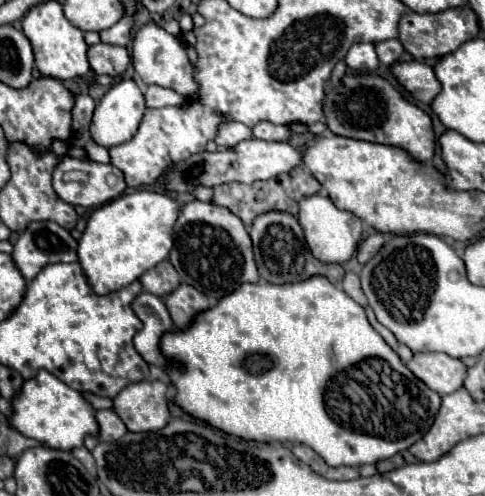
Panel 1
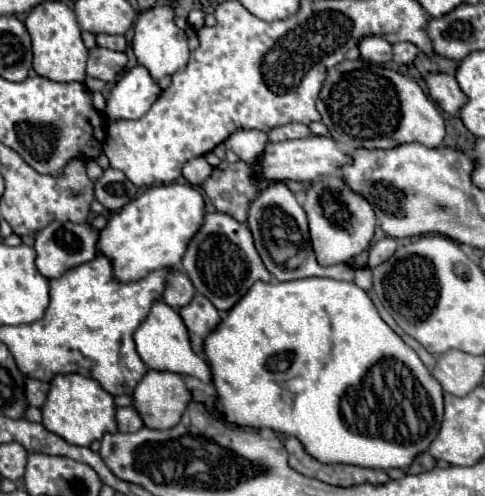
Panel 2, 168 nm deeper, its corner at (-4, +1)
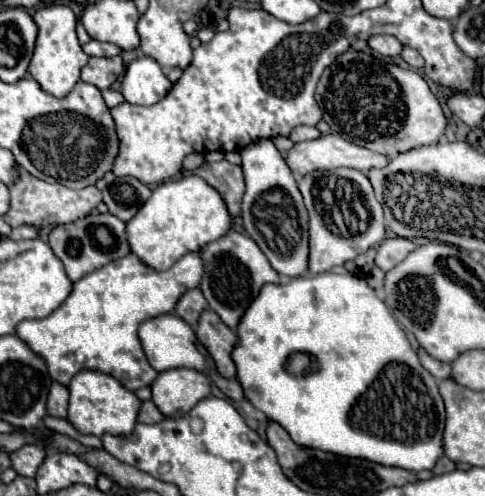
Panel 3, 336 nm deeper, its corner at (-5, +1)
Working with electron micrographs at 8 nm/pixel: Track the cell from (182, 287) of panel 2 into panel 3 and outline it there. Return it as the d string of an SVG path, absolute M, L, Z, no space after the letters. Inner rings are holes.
M190 289L188 293L184 293L176 305L176 315L182 317L186 323L190 323L192 327L198 325L198 317L202 315L202 311L208 307L204 295L200 289Z

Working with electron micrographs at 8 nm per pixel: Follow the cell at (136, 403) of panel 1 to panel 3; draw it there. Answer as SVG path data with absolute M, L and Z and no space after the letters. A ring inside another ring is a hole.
M196 369L162 371L152 383L152 401L166 417L178 417L190 411L194 403L212 395L210 377Z

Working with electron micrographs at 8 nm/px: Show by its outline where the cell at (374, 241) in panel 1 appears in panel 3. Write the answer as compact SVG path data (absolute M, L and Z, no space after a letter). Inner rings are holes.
M394 237L394 239L386 239L380 247L378 247L378 255L376 255L376 265L384 271L390 271L392 267L396 267L400 261L404 261L408 257L408 253L412 253L416 249L416 243L410 239L402 239L402 237Z

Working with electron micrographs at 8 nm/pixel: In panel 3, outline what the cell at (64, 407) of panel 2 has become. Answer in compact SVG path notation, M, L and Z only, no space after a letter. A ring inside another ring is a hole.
M80 371L70 383L70 407L68 421L84 435L122 435L130 437L134 433L136 417L142 401L134 395L134 391L126 389L118 379L100 371Z

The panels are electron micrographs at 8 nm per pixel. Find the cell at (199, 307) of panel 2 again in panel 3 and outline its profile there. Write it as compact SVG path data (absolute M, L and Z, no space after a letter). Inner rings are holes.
M208 309L202 313L202 317L198 321L196 335L198 335L200 343L212 355L218 373L224 379L234 379L236 377L236 365L232 361L232 351L238 343L236 331L230 331L230 327L226 327L222 323L222 319L214 311Z

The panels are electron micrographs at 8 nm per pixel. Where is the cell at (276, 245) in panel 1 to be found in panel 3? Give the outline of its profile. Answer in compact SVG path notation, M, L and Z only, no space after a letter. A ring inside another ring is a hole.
M262 139L244 147L242 169L246 179L246 193L242 199L242 217L246 233L258 243L270 265L280 275L300 277L308 273L308 211L302 203L296 179L282 159L280 151L270 139Z

